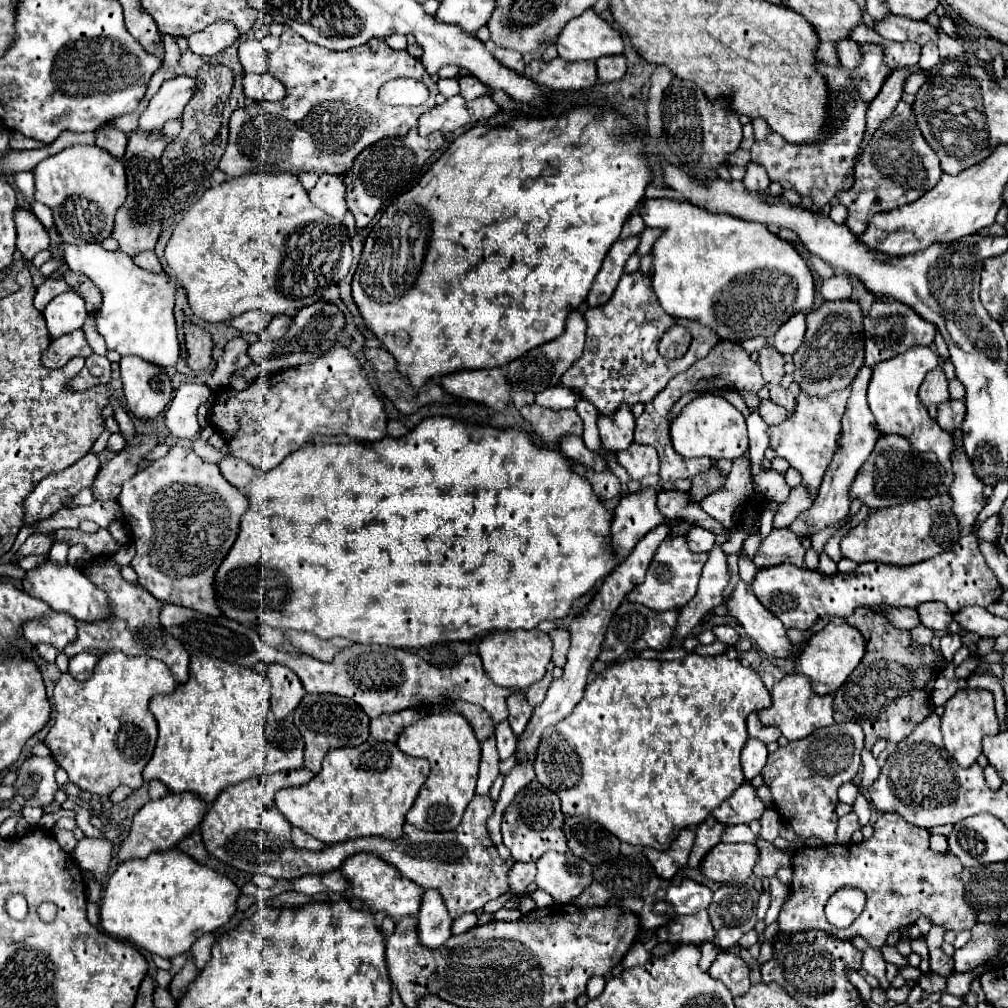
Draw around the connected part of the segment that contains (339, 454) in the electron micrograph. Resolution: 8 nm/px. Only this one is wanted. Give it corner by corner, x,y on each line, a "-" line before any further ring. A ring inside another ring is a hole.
429,417
425,421
421,421
419,425
412,431
409,431
407,435
399,437
399,439
393,439
393,437
383,437
381,441
375,441
375,445
363,445
363,443
357,443
357,441
351,441
349,437
325,437
323,441
319,441
319,437
315,437
313,443
307,443
307,447
303,447
301,451
295,451
291,453
291,457
287,457
281,465
277,465
275,469
267,471
267,473
261,473
251,485
249,485
249,503
251,507
247,509
247,513
241,517
241,531
239,531
239,537
231,549
231,553
225,557
223,565
219,567
217,571
217,577
215,577
215,589
217,589
217,605
221,607
223,615
233,619
233,621
239,621
239,623
251,623
251,625
257,625
257,623
267,623
275,629
295,629
295,631
307,631
307,633
315,633
317,637
323,637
323,639
331,639
331,637
345,637
353,643
379,643
379,645
389,645
389,647
399,647
399,649
407,649
407,647
420,648
423,646
437,643
437,641
469,641
473,637
477,637
479,633
483,631
515,631
515,629
533,629
537,627
541,621
547,621
547,619
563,619
569,609
571,609
571,603
585,595
587,591
591,591
595,587
595,583
599,579
603,579
605,575
609,575
619,559
617,559
617,551
615,547
611,545
611,519
613,519
613,511
609,507
603,505
603,501
593,493
591,489
591,483
577,475
571,465
569,465
569,459
557,449
557,447
537,447
533,441
531,441
531,435
529,431
525,431
523,427
509,427
509,429
495,429
495,427
489,427
489,425
467,425
463,421
457,421
457,419
451,419
451,417

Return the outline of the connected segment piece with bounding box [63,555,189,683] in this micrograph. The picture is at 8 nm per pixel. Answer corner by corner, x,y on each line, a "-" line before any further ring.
97,555
91,557
81,565
81,571
109,597
111,605
111,619
109,621
99,621
99,623
83,623
77,621
77,637
71,641
63,651
69,657
75,657
77,653
97,649
99,651
109,651
109,649
119,649
125,655
149,655
159,661
163,661
169,671
173,673
177,683
185,683
189,675
189,653
185,651
183,643
175,637
171,637
159,623
159,611
163,603
155,599
147,589
143,589
139,583
129,583
121,577
121,567
113,561
109,555

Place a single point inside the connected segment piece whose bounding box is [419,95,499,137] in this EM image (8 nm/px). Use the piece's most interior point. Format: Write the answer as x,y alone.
456,112

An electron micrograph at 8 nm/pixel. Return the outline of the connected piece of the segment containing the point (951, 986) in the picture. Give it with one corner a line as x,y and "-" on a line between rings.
951,973
947,977
947,993
955,995
955,997
965,997
971,987
973,977
975,977
973,973

